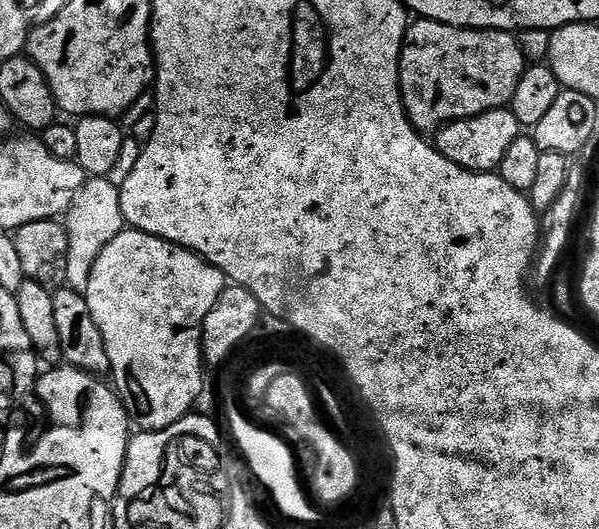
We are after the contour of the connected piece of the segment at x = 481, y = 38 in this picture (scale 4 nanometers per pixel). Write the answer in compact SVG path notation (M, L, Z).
M429 18L419 19L412 32L423 44L422 80L434 95L434 112L439 121L478 116L494 108L507 107L513 101L528 67L522 41L515 33L494 32L490 28L458 28Z

